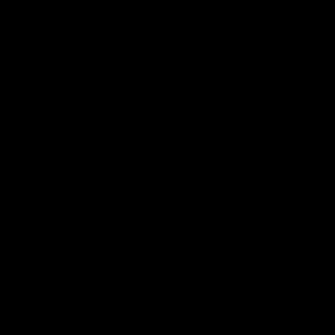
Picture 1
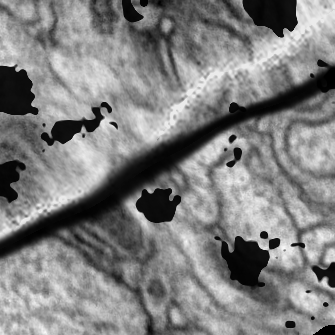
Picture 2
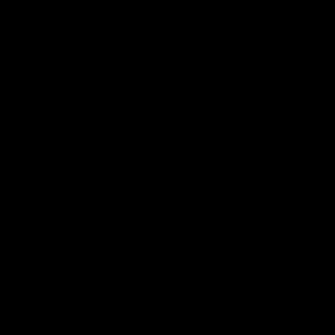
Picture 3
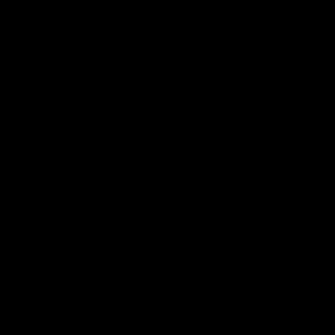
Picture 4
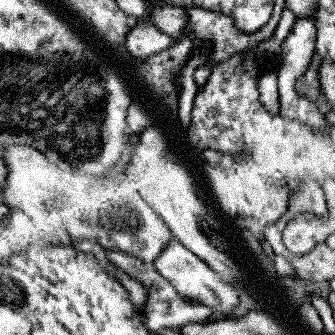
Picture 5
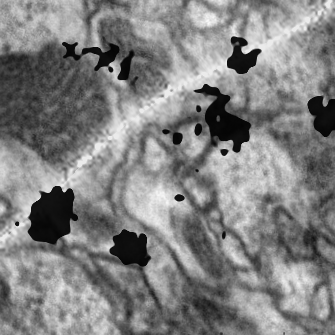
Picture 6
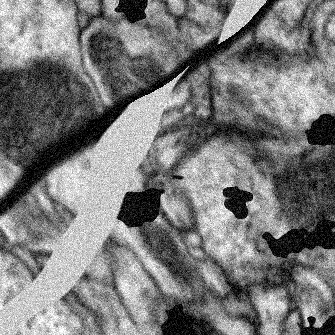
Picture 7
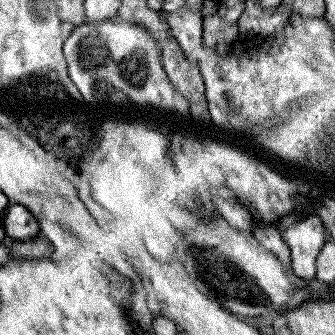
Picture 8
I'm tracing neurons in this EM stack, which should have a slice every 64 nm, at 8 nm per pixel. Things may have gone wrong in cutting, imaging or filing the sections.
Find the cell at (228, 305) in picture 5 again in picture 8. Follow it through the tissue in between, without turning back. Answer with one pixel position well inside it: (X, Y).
(162, 240)

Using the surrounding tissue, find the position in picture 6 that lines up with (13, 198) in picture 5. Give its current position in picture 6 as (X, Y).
(16, 199)

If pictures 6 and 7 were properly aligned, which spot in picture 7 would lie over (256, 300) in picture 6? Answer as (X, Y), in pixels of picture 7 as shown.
(237, 329)

